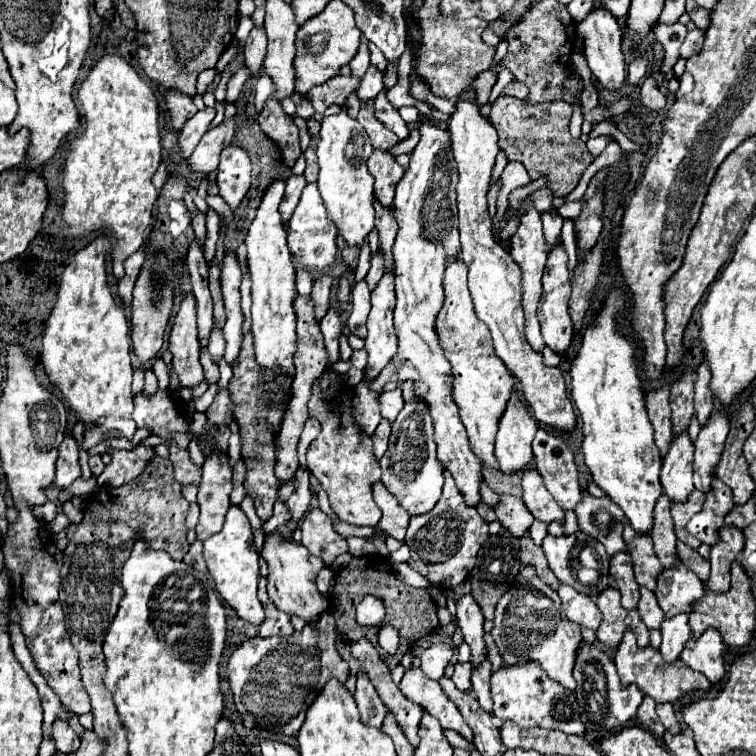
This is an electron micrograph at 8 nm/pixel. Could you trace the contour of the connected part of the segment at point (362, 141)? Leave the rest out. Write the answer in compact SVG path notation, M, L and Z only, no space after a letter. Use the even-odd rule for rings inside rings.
M346 110L326 116L322 120L320 130L320 144L316 148L318 164L320 164L320 176L318 176L318 190L322 194L326 212L332 220L332 224L338 230L338 236L344 238L348 246L362 248L366 236L374 228L374 178L370 178L370 172L366 168L366 160L372 154L370 138L364 134L358 120L350 118Z

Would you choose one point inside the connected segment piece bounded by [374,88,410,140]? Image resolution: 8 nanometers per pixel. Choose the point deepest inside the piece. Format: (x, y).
(384, 111)

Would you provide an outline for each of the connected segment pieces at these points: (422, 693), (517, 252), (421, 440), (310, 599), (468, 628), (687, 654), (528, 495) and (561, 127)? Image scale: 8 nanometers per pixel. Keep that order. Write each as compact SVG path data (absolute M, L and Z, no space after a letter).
M412 668L404 674L400 682L400 690L406 698L414 700L414 704L422 706L422 710L430 712L430 716L438 718L442 728L456 730L460 736L472 742L472 732L468 724L462 720L462 714L458 712L456 704L450 702L448 696L442 692L440 684L428 680L420 668Z
M524 200L524 204L528 206L528 212L524 216L520 216L520 228L510 238L510 242L512 242L510 256L514 256L516 264L522 268L522 308L524 308L524 318L526 318L524 336L536 352L542 352L544 350L544 340L540 336L540 324L538 324L538 318L536 318L536 308L538 308L538 300L540 300L540 294L542 294L540 280L542 280L542 272L544 272L544 266L546 266L546 258L548 258L548 244L546 244L544 234L542 234L540 214L530 206L528 200Z
M402 384L402 390L404 390L406 406L394 420L388 450L380 458L382 484L392 496L396 496L398 504L410 516L420 516L420 514L430 512L430 508L434 508L436 500L440 498L444 474L442 474L440 462L436 460L434 428L432 428L432 418L428 416L428 406L424 406L422 400L420 402L414 400L414 392L410 384Z
M272 532L264 540L262 558L268 562L268 596L274 602L274 606L290 616L302 618L306 624L316 624L322 612L328 610L328 598L318 594L314 584L314 578L322 568L322 560L310 556L310 552L294 540L284 542L276 532Z
M470 594L460 596L456 600L456 622L462 630L464 642L470 646L472 656L470 656L470 664L472 666L480 666L486 658L486 644L484 644L484 618L480 612L480 606L474 602L474 598Z
M708 628L698 640L690 638L680 660L688 664L688 668L704 674L712 684L720 682L726 674L724 670L724 644L720 634L714 628Z
M536 468L522 472L522 490L524 490L524 504L536 520L544 524L564 522L564 512L558 508L558 504L546 490L542 476L536 472Z
M500 96L494 102L488 120L490 124L494 124L498 132L498 146L506 152L508 162L516 160L524 164L524 168L530 172L530 182L546 178L548 188L552 190L554 196L566 196L576 188L582 172L594 160L586 144L580 138L570 136L568 132L570 116L572 106L568 102L548 102L530 106L524 100Z

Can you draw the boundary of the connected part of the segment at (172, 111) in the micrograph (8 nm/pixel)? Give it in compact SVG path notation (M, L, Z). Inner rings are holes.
M170 90L170 92L164 92L164 94L166 94L166 106L168 106L168 114L172 118L172 126L174 126L176 132L180 132L184 122L190 120L190 116L194 116L194 112L198 112L198 110L196 110L192 98L188 98L180 92Z

